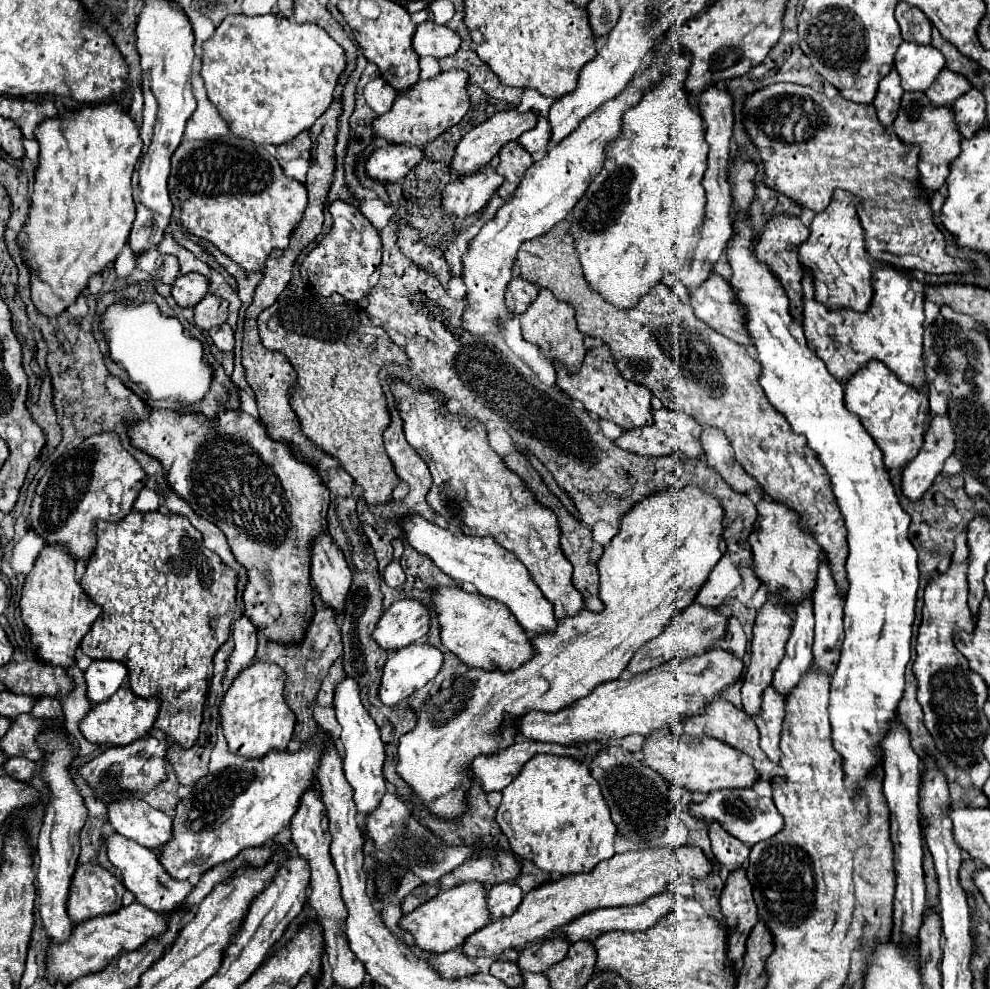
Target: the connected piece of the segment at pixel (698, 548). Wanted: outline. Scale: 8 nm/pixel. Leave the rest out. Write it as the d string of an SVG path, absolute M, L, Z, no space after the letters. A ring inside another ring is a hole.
M687 486L685 490L679 492L671 490L671 492L647 496L643 502L631 508L629 514L625 514L621 520L619 534L611 540L601 560L597 562L599 576L601 576L599 598L605 606L601 612L583 610L581 614L557 620L555 632L545 632L531 638L531 646L535 654L533 658L529 658L529 662L523 662L517 670L499 672L499 670L469 668L467 672L455 676L447 688L439 688L437 694L431 694L427 702L421 706L421 710L417 710L417 726L409 730L405 736L401 736L397 748L397 758L399 758L397 774L409 784L413 796L417 796L433 816L439 816L443 820L457 820L467 810L467 792L471 786L471 776L469 776L471 762L481 754L491 756L509 748L517 734L517 724L513 724L513 720L519 720L531 710L559 712L571 702L587 696L595 686L609 680L617 680L623 670L631 674L645 672L663 662L669 662L671 658L687 658L693 654L703 654L713 646L715 640L721 640L727 628L727 618L711 608L701 608L697 604L691 604L695 594L707 582L709 572L723 556L719 550L721 532L723 532L723 508L719 500L695 486Z

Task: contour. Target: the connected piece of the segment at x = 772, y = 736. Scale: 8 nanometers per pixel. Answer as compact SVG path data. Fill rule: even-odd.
M769 686L763 694L763 708L761 714L755 716L755 724L761 734L761 748L769 756L771 762L779 764L781 750L779 750L779 740L781 740L781 722L785 718L785 702L781 694Z

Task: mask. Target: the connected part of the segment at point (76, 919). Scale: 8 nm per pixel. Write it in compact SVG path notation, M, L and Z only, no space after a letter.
M77 864L71 886L67 914L73 924L85 922L95 914L111 914L121 908L125 886L99 864Z

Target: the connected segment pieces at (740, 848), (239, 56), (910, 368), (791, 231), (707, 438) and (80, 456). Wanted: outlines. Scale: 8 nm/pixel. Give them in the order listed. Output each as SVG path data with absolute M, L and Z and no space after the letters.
M717 824L709 828L709 838L711 838L711 850L715 854L715 860L721 868L727 872L733 872L745 864L749 858L749 846L739 842L737 838L725 834L725 830Z
M267 14L267 16L227 16L215 30L215 34L203 44L203 56L201 56L201 62L203 62L203 68L201 68L201 78L205 80L205 90L207 90L207 98L215 104L215 108L219 110L221 118L227 122L229 130L239 136L239 138L249 138L253 140L255 144L261 144L261 146L267 146L267 144L283 144L287 140L293 140L299 132L303 130L309 130L313 126L313 122L329 108L329 104L333 102L335 98L335 84L341 76L341 72L345 70L345 52L343 48L329 36L325 34L325 30L321 30L317 24L297 24L289 18L277 18L273 14Z
M873 262L873 300L869 312L859 314L845 310L845 318L831 310L805 310L803 330L809 346L817 350L817 356L827 364L827 370L841 382L853 378L853 374L865 368L871 360L883 362L901 382L923 390L927 384L925 362L921 356L923 340L923 282L907 276L885 262Z
M779 214L767 224L765 232L759 236L757 246L755 246L757 258L761 258L761 262L767 262L765 266L769 266L777 274L777 280L781 282L781 286L789 298L789 310L793 314L793 320L797 320L797 322L801 322L801 266L797 262L797 254L787 250L787 246L801 246L801 242L805 242L805 238L809 238L809 228L805 228L799 218Z
M705 428L705 432L701 434L701 446L703 446L705 456L707 456L705 458L707 466L713 468L715 472L719 472L721 478L735 492L747 494L749 490L759 488L757 482L749 474L745 474L745 470L737 464L737 460L733 456L733 448L721 430Z
M103 432L85 438L77 448L73 448L69 454L63 454L59 460L55 460L43 474L43 478L37 484L37 494L31 504L31 512L27 516L27 526L35 530L45 544L59 544L63 546L73 560L89 558L95 550L95 528L97 520L107 522L121 522L131 512L131 506L139 494L139 490L145 488L145 472L135 462L135 458L121 446L119 436L113 432Z

